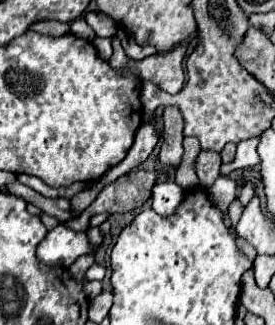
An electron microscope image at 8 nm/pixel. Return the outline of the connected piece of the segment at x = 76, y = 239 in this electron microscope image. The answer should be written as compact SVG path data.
M57 226L53 228L43 244L39 244L37 248L37 258L49 266L53 264L61 264L65 268L69 268L80 256L84 255L84 251L96 251L98 246L92 246L85 232L73 232L65 226Z

